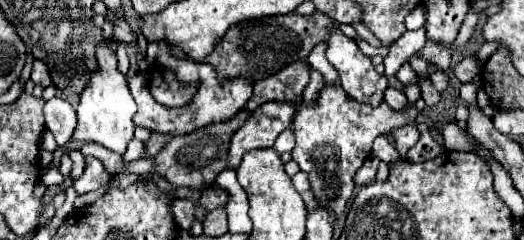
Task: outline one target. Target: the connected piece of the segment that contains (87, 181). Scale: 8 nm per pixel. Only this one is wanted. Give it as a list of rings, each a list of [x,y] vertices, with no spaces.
[[[86,156],[84,174],[78,180],[74,180],[74,188],[76,188],[76,192],[86,194],[86,192],[96,190],[100,186],[108,186],[108,180],[110,180],[110,174],[104,170],[102,162],[98,158]]]

